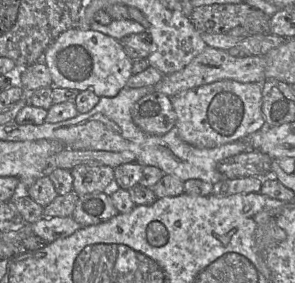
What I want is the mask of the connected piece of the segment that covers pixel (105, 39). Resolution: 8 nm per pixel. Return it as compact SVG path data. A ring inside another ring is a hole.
M70 28L62 32L45 50L42 60L47 65L53 86L92 90L101 97L115 97L126 87L132 76L133 61L127 56L120 41L99 31Z

